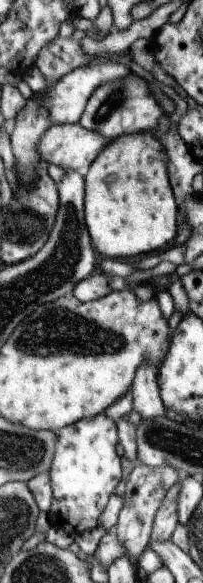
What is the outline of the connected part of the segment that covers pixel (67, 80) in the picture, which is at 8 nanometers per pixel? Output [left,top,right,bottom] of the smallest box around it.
[42,61,131,125]

